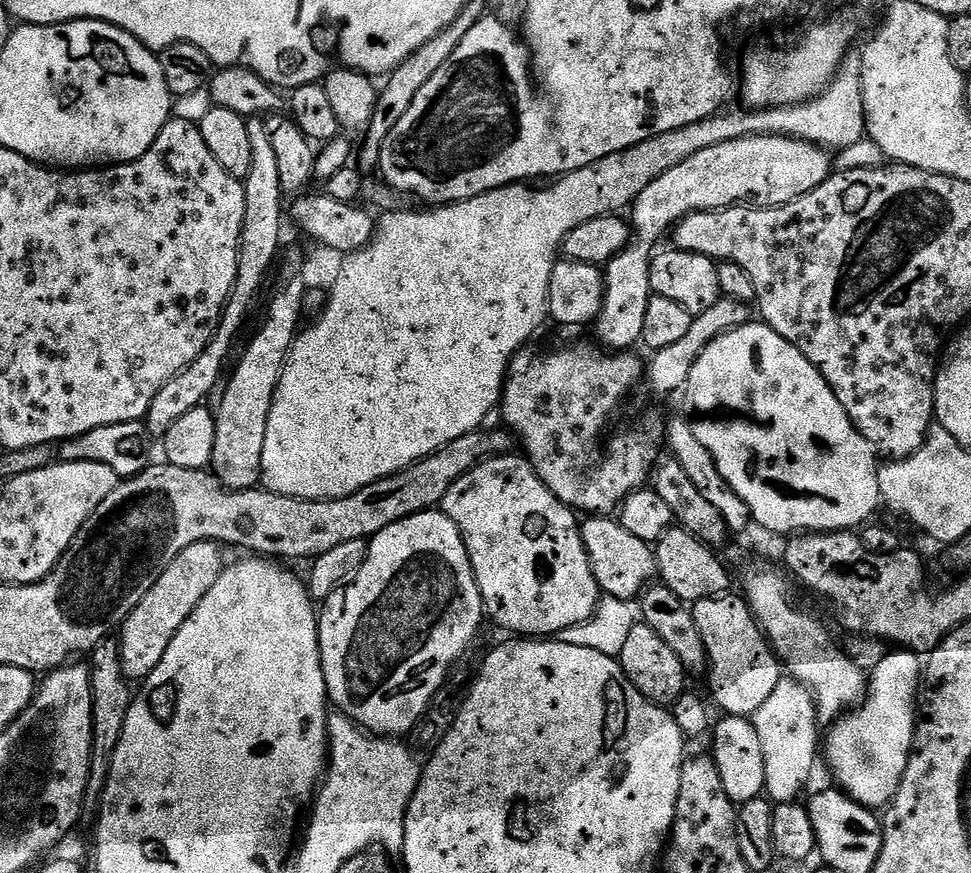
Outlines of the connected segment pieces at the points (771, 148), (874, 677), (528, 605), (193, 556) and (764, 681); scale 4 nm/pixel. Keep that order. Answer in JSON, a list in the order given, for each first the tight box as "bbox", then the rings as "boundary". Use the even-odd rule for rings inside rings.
[{"bbox":[594,136,834,350],"boundary":[[[747,136],[744,139],[731,140],[730,142],[722,142],[718,146],[706,146],[706,150],[698,150],[694,154],[690,154],[690,158],[686,158],[686,162],[678,162],[678,166],[674,166],[670,170],[666,170],[666,174],[662,174],[658,178],[654,178],[654,182],[650,182],[650,186],[646,186],[646,190],[642,190],[642,194],[638,194],[638,198],[632,204],[630,209],[630,224],[634,229],[634,239],[629,243],[625,252],[618,254],[609,262],[603,269],[604,273],[604,308],[600,312],[598,319],[595,321],[594,329],[600,335],[599,343],[608,350],[632,350],[635,349],[635,344],[638,345],[644,339],[644,327],[646,326],[646,312],[652,301],[654,295],[652,291],[652,282],[650,280],[650,270],[652,269],[652,257],[654,249],[652,247],[656,244],[656,239],[667,233],[669,229],[680,223],[681,220],[688,217],[690,212],[719,212],[722,208],[735,208],[747,202],[749,205],[758,208],[777,208],[783,204],[794,202],[802,194],[806,194],[810,190],[814,190],[822,183],[823,180],[828,179],[830,173],[834,168],[834,160],[825,149],[820,148],[817,144],[808,144],[804,140],[792,140],[788,136]]]},{"bbox":[828,650,922,810],"boundary":[[[892,650],[884,655],[882,660],[878,662],[876,668],[873,668],[870,672],[870,687],[866,699],[859,705],[858,713],[847,715],[842,724],[836,728],[836,733],[833,734],[832,740],[828,744],[828,760],[832,763],[832,772],[836,775],[836,780],[841,789],[847,792],[852,799],[858,801],[859,804],[863,804],[865,808],[871,808],[873,810],[881,810],[888,803],[897,799],[900,791],[900,784],[904,780],[904,775],[908,769],[908,761],[911,760],[914,751],[914,741],[916,739],[916,730],[918,727],[918,693],[922,688],[922,660],[915,652],[909,652],[907,650]]]},{"bbox":[442,454,602,638],"boundary":[[[509,454],[506,456],[493,456],[491,460],[484,460],[477,468],[470,470],[446,494],[442,505],[442,511],[445,516],[458,526],[461,538],[464,539],[464,545],[468,551],[468,557],[474,570],[474,578],[478,582],[478,590],[484,599],[484,611],[500,628],[509,628],[512,634],[520,638],[552,638],[557,634],[564,632],[568,628],[573,628],[579,624],[586,623],[596,612],[597,606],[602,599],[602,593],[598,582],[594,578],[594,570],[590,566],[590,558],[586,554],[586,546],[582,542],[582,534],[578,527],[577,513],[564,505],[561,500],[550,491],[546,485],[536,475],[532,469],[532,463],[523,455]]]},{"bbox":[118,540,226,682],"boundary":[[[210,540],[186,546],[186,550],[182,550],[182,554],[178,554],[170,566],[166,566],[158,582],[150,586],[150,594],[146,594],[146,598],[142,598],[142,602],[138,602],[136,609],[124,619],[118,639],[124,675],[129,681],[142,682],[152,673],[154,666],[162,662],[162,654],[166,654],[166,646],[174,642],[174,634],[182,630],[182,622],[194,614],[198,602],[202,602],[224,571],[226,561],[220,552],[223,552],[221,545]]]},{"bbox":[691,594,782,718],"boundary":[[[725,594],[713,600],[698,600],[691,605],[694,622],[706,642],[709,669],[708,684],[716,704],[732,718],[752,718],[774,694],[782,677],[780,659],[764,637],[748,601],[739,595]]]}]

